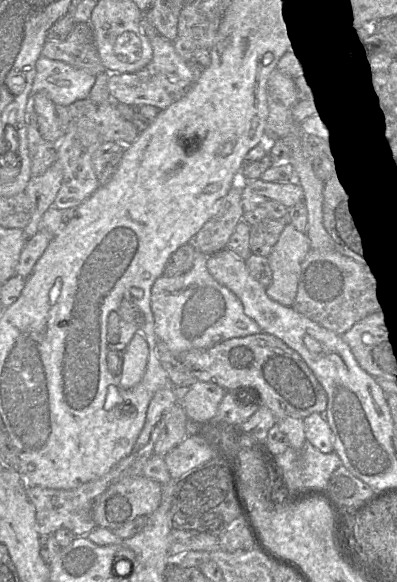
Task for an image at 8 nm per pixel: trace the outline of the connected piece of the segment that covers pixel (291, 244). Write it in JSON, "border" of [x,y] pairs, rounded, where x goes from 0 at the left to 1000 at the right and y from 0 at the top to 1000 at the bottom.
{"border":[[[725,383],[675,440],[685,483],[670,495],[670,503],[685,515],[715,526],[738,526],[761,450],[781,428],[773,402]]]}

